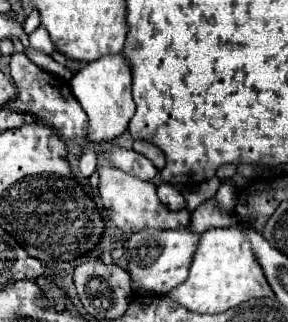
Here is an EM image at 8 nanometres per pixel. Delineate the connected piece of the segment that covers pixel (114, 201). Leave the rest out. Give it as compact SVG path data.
M97 166L99 174L99 196L101 204L109 216L109 222L115 224L117 228L125 232L139 232L145 228L157 228L157 230L181 230L187 228L191 214L187 210L177 210L177 212L167 212L165 206L159 204L155 184L153 182L143 182L127 172L121 172L119 168L111 166Z

